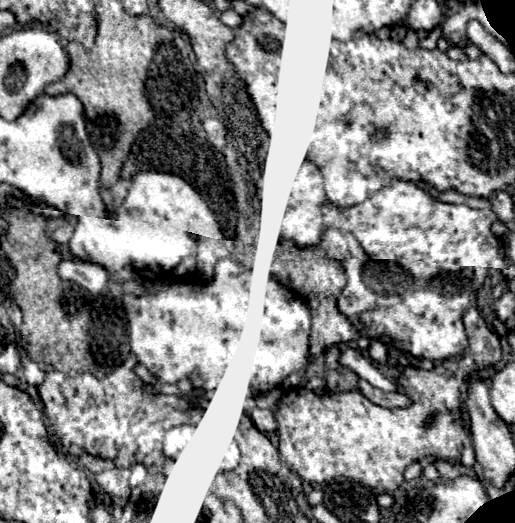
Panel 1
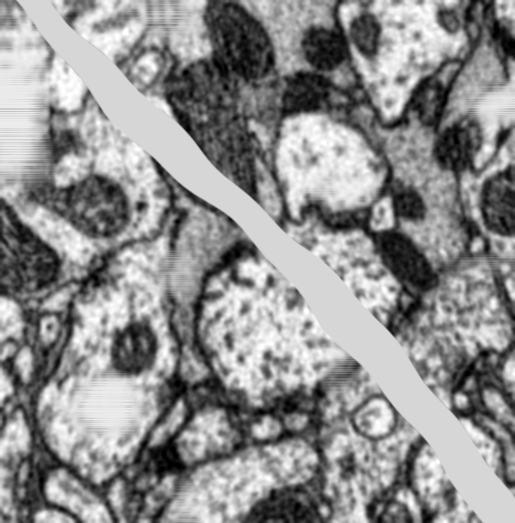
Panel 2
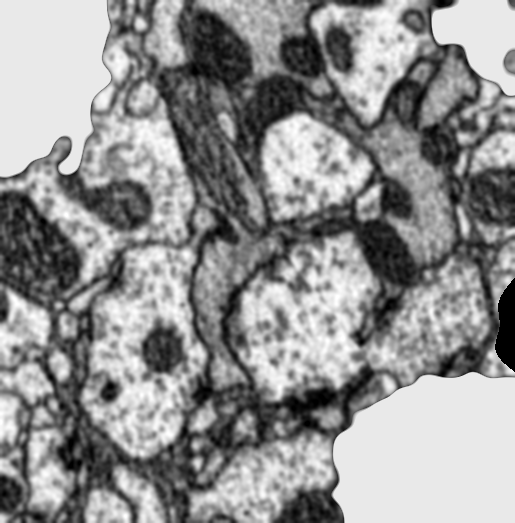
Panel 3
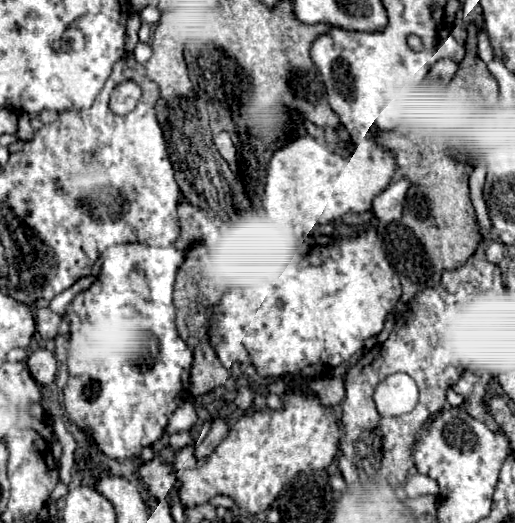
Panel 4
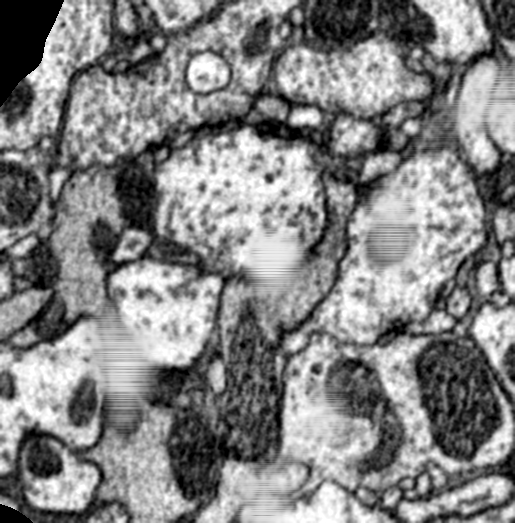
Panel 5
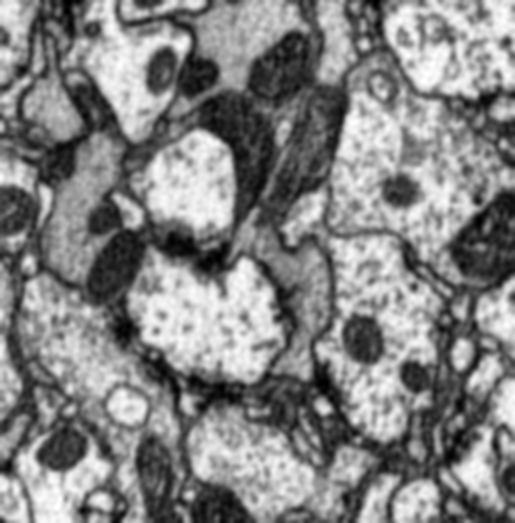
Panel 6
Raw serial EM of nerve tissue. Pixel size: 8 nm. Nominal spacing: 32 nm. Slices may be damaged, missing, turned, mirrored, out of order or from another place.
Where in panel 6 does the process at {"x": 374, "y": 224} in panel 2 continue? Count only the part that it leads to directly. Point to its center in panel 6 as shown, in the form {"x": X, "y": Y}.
{"x": 132, "y": 218}

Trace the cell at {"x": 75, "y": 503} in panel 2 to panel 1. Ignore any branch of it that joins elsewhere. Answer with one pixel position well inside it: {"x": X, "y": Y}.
{"x": 496, "y": 456}

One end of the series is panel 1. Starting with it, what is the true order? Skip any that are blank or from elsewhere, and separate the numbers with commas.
1, 6, 4, 3, 5, 2

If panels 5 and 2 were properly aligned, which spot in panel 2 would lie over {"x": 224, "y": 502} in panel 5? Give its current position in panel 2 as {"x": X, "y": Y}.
{"x": 194, "y": 18}

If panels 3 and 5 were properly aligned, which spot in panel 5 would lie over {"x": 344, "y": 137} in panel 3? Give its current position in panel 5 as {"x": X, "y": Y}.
{"x": 121, "y": 316}

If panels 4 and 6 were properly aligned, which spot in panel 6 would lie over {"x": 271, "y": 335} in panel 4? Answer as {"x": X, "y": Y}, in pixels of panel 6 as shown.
{"x": 251, "y": 347}

